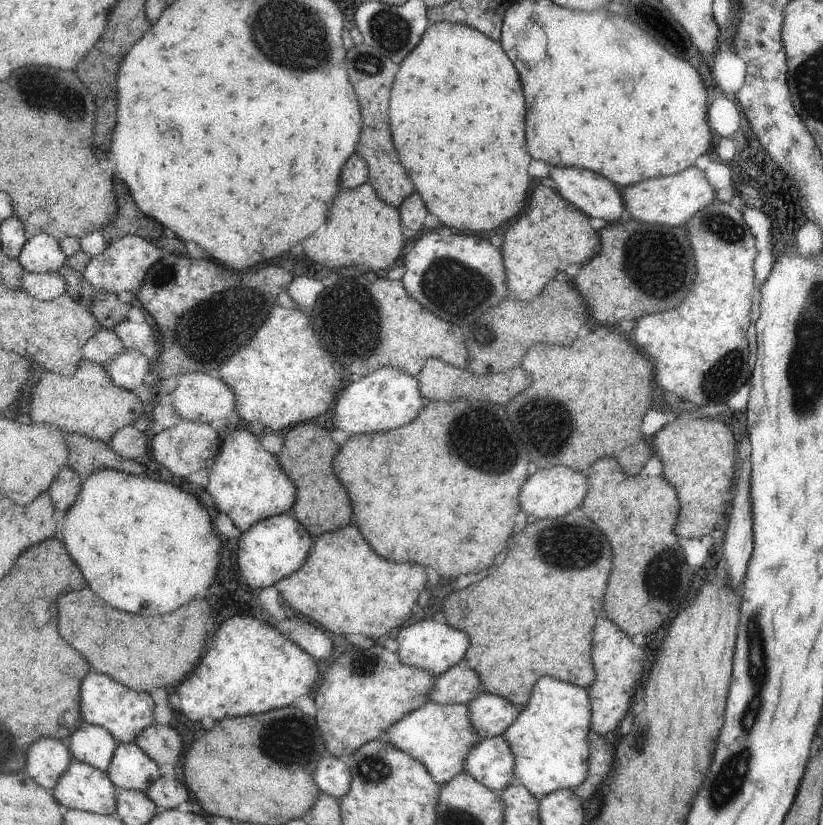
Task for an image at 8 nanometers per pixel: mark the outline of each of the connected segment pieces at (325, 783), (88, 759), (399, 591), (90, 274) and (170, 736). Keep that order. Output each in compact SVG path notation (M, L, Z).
M325 756L314 773L317 784L323 793L342 799L352 787L354 781L352 768L347 759Z
M87 722L72 734L67 743L75 760L104 771L112 766L113 755L121 744L105 727Z
M357 526L340 528L316 538L303 568L275 585L280 596L295 612L307 616L323 626L326 631L343 634L365 634L376 640L386 638L391 628L398 628L409 618L415 598L425 588L425 568L419 564L397 564L379 556L365 540Z
M127 235L121 240L111 242L103 255L92 257L83 272L83 276L97 291L121 294L124 290L137 294L143 288L148 272L166 254L165 250L150 239L141 235Z
M153 723L136 743L159 764L175 766L183 754L183 738L169 725Z

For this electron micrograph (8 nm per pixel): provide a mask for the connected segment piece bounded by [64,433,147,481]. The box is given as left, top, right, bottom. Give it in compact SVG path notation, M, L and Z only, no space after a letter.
M66 433L64 437L70 450L67 466L78 471L84 481L95 471L103 469L115 469L139 477L147 476L143 464L133 459L123 458L103 441L79 433Z

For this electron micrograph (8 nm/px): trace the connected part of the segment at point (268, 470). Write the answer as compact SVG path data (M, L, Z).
M243 428L225 436L208 478L203 490L212 496L217 509L229 515L242 533L261 521L291 512L298 499L297 485L280 460L261 446L261 440L255 434Z

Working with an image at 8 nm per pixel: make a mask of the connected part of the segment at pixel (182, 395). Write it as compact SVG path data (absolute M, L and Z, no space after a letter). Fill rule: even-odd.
M187 373L178 380L172 404L183 419L210 423L236 410L236 392L217 374Z

